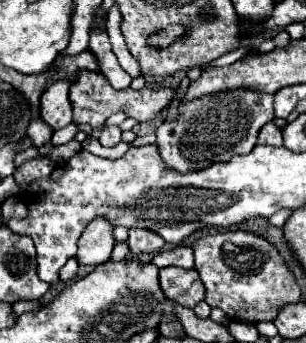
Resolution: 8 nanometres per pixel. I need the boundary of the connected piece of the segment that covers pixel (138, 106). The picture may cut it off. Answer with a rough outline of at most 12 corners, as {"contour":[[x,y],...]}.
{"contour":[[98,72],[70,86],[74,122],[102,128],[116,112],[152,120],[176,92],[114,90]]}

